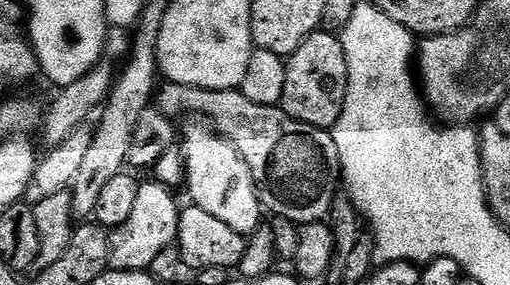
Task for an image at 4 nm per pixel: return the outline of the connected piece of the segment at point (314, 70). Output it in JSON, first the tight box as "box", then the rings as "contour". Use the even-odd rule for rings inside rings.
{"box":[281,32,347,130],"contour":[[[316,32],[286,59],[285,92],[281,109],[293,120],[313,128],[331,130],[343,111],[347,95],[347,61],[342,41],[336,35]]]}

